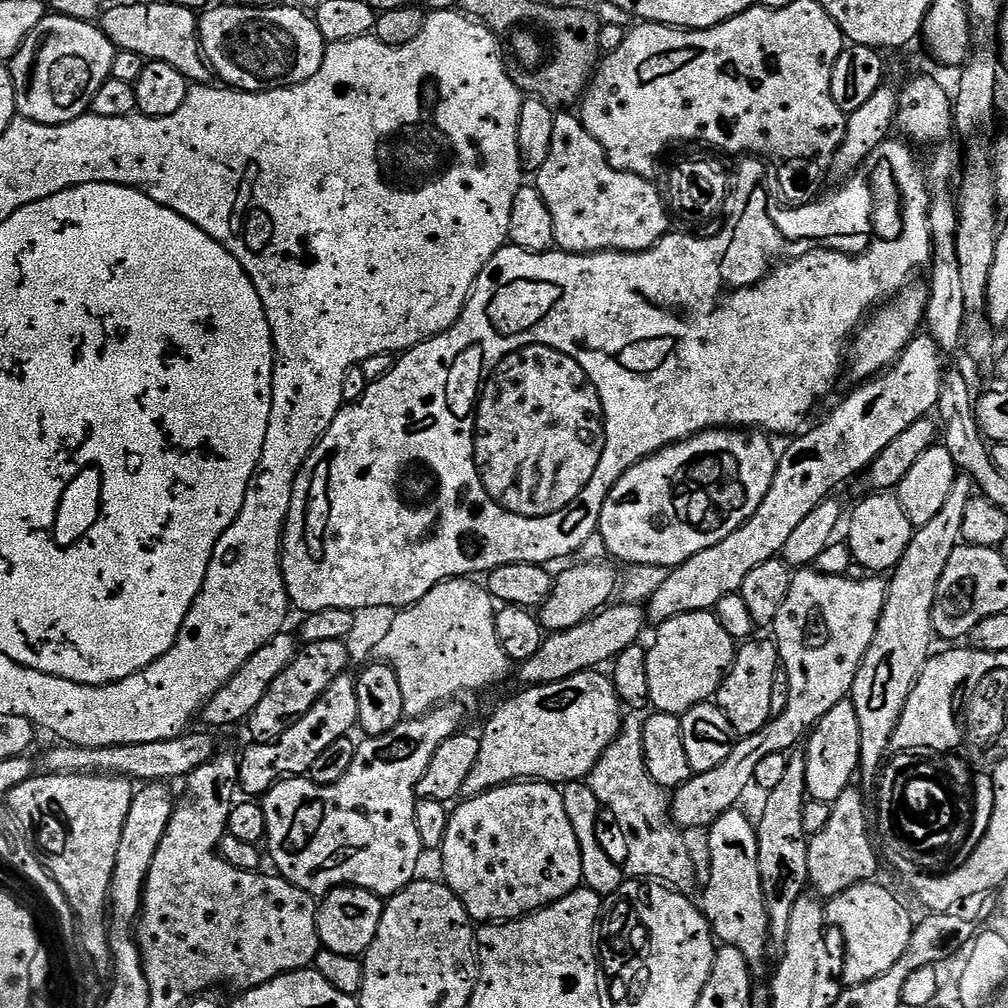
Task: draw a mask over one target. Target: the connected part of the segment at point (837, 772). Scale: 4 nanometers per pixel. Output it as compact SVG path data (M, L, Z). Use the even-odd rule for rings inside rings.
M851 699L838 702L830 714L816 723L807 737L808 752L806 762L806 786L808 796L832 805L842 793L857 779L860 766L860 739L858 738L858 710L854 710Z

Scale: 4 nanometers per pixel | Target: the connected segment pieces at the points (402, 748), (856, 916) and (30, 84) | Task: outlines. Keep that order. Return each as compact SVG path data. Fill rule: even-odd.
M445 702L427 712L425 716L413 716L401 720L398 726L394 726L394 730L390 730L386 734L361 739L354 754L354 762L336 784L318 785L309 778L285 778L279 780L269 792L265 792L262 797L262 807L266 814L266 830L268 831L266 845L268 844L268 852L272 855L272 864L276 867L273 869L284 879L290 881L295 888L300 888L313 898L323 898L332 889L345 886L365 888L367 892L373 892L381 898L391 898L397 892L401 892L407 884L411 884L413 880L417 879L419 872L416 871L420 868L422 849L418 838L418 826L414 822L414 810L418 799L416 787L422 774L426 774L426 766L430 766L430 758L434 758L434 750L438 750L438 746L442 746L442 742L446 742L446 738L457 735L463 729L460 727L464 724L464 708L456 703Z
M876 883L850 886L850 890L842 890L842 894L831 897L826 904L827 923L844 935L842 980L848 986L870 982L870 978L886 974L886 970L902 958L906 946L910 946L914 919L886 885Z
M55 14L45 15L10 61L17 113L23 119L39 124L65 124L85 115L91 109L94 94L98 94L98 90L102 90L102 86L111 77L117 51L109 42L104 29L95 23L70 20L67 16Z

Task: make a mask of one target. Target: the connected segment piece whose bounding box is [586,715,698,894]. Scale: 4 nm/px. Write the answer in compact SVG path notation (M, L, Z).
M628 716L623 717L620 732L616 741L598 758L594 770L586 777L586 783L590 790L598 798L601 809L606 810L616 819L620 832L624 835L624 844L628 847L628 857L622 860L622 868L629 877L639 878L644 882L659 882L667 887L675 888L677 892L691 893L691 888L698 884L696 879L697 861L692 860L692 852L684 841L685 833L681 831L672 820L670 811L670 796L654 778L650 778L650 770L646 766L646 750L642 746L642 730L644 729L645 717Z

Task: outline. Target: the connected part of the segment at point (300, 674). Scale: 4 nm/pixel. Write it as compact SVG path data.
M342 640L334 642L314 642L304 644L297 651L294 662L270 682L270 690L266 690L262 702L254 706L254 714L246 721L246 729L252 735L251 739L257 744L273 744L290 730L318 702L318 698L334 682L334 678L345 675L348 668L348 647Z

